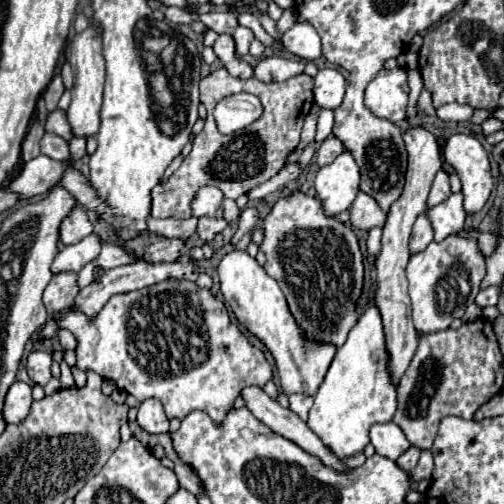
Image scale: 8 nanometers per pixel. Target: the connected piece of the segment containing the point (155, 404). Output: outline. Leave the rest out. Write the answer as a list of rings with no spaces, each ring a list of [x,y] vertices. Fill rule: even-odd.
[[[149,398],[139,406],[139,414],[137,414],[137,424],[149,432],[149,434],[163,434],[169,432],[169,420],[163,412],[163,406],[159,404],[159,400]]]

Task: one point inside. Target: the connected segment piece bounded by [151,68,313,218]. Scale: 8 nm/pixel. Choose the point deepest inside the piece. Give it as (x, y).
(235, 164)

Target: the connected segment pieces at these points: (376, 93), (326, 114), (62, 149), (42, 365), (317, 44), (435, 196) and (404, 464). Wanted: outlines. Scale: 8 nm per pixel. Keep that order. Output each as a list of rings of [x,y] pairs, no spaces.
[[[403,68],[381,70],[365,88],[365,106],[379,118],[401,122],[409,96],[407,72]]]
[[[319,110],[317,114],[317,142],[323,142],[333,128],[333,112],[331,110]]]
[[[45,132],[45,136],[41,138],[41,154],[55,158],[55,160],[67,160],[67,156],[69,156],[67,142],[57,134]]]
[[[35,350],[27,358],[27,372],[35,384],[45,386],[51,380],[51,354]]]
[[[297,22],[291,30],[287,30],[281,36],[281,42],[285,44],[287,52],[313,62],[321,56],[321,40],[317,30],[309,22]]]
[[[439,170],[435,180],[433,180],[433,186],[431,186],[431,192],[429,192],[429,200],[427,200],[427,206],[433,208],[435,204],[441,204],[445,202],[447,198],[451,196],[451,188],[449,188],[449,176]]]
[[[409,448],[405,454],[401,454],[397,460],[395,460],[395,464],[401,468],[401,470],[405,470],[405,472],[411,472],[413,468],[415,468],[415,464],[417,464],[417,460],[419,460],[419,448]]]

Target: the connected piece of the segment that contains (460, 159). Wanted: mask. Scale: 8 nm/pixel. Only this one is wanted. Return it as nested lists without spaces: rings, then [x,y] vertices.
[[[453,134],[443,154],[461,180],[461,192],[465,196],[463,210],[467,214],[479,212],[493,190],[491,166],[481,142],[471,134]]]

